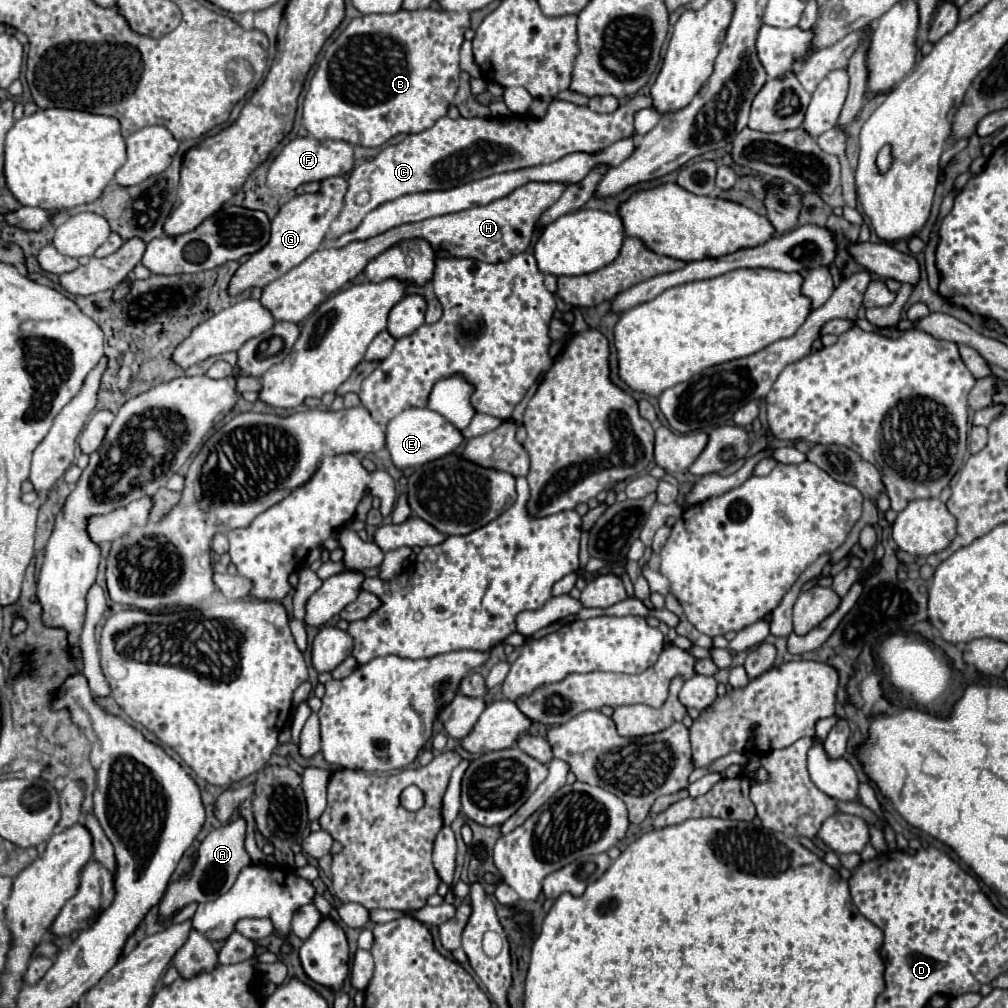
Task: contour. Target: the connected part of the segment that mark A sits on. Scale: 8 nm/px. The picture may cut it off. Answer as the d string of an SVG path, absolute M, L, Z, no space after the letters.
M238 814L226 826L212 830L200 844L194 870L188 876L184 876L178 882L172 882L168 886L168 890L160 902L160 918L164 920L164 918L172 916L176 908L184 908L190 902L210 902L210 900L218 898L220 894L226 894L232 888L232 884L236 882L236 876L240 874L240 870L250 864L250 856L244 850L244 838L246 838L246 820L242 814Z

